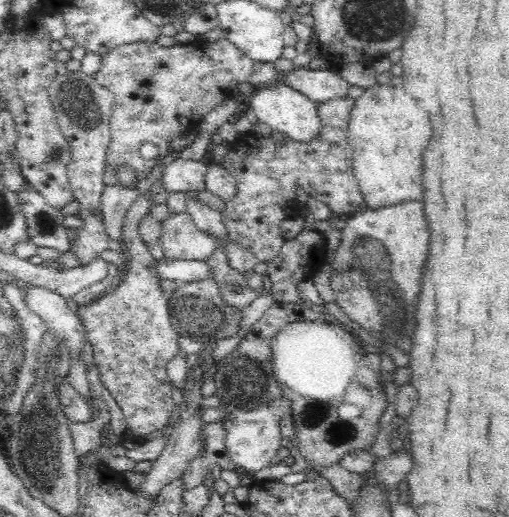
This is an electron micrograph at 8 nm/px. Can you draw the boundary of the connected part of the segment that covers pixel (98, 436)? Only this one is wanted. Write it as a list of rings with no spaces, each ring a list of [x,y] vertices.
[[[102,408],[95,419],[85,423],[71,422],[68,424],[77,459],[87,455],[90,451],[95,451],[97,447],[105,443],[103,429],[109,421],[109,410]]]

